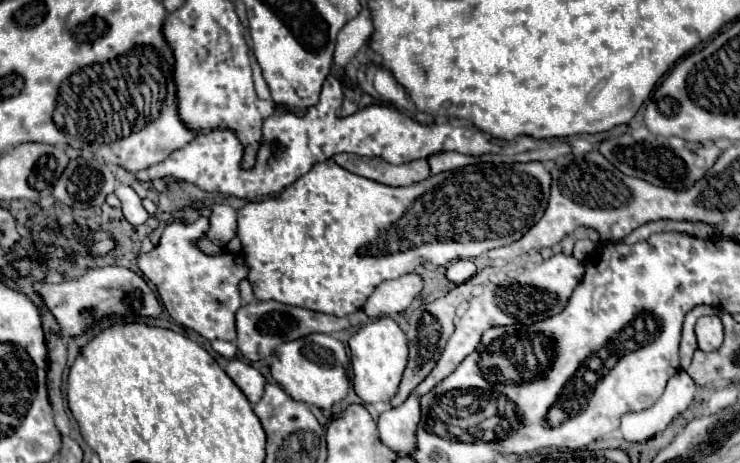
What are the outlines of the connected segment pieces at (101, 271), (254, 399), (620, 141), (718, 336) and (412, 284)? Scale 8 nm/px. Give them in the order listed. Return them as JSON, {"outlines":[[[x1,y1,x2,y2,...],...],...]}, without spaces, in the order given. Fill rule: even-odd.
{"outlines":[[[118,265,90,269,80,279,74,279,74,281,44,285,40,289,40,295,42,295,48,311,60,323,64,339,84,333,88,329,88,325,92,325,108,315,118,315,118,317,124,315,126,321,132,321,134,315,136,317,158,317,162,311,162,305,158,303,154,291,148,287,148,283,134,271,130,271,126,267,118,267]],[[232,359,226,365,226,373,240,387,240,391,246,395,250,405,256,405,260,401,260,397,264,393,264,383,266,383,266,379,260,371,256,371,252,365,248,365,240,359]],[[624,133,620,137,612,137,600,143,598,151,620,171,624,171,626,175,632,177,640,177,644,181,650,181,654,185,662,185,662,187,676,187,676,189,684,189,684,187,692,187,692,183,696,183,696,179,704,177,706,171,714,165,714,161,720,155,720,149,716,145,710,147,698,147,696,151,690,149,672,149,668,145,666,139,656,137,654,143,648,141,636,141,632,135]],[[708,315,700,317,696,321,696,337,698,337,698,347,702,351,716,351,722,345,722,321,718,315]],[[416,273,402,275,400,279,384,281,376,291,368,297,364,305,364,313,368,317,382,317,382,315,394,315,408,309,408,305,414,301,414,297,422,291,422,279]]]}

